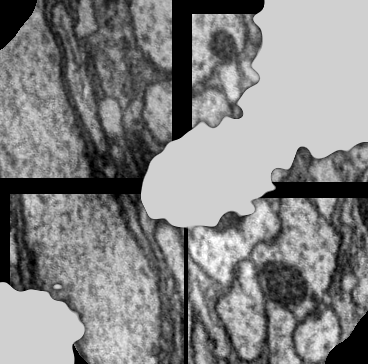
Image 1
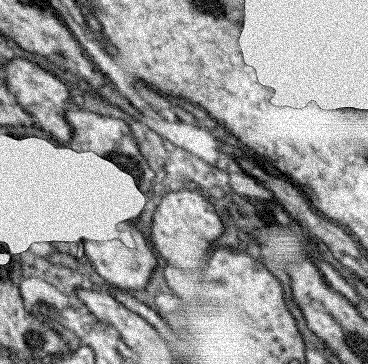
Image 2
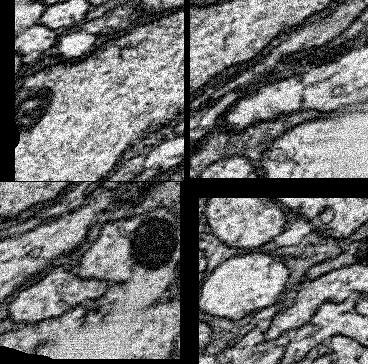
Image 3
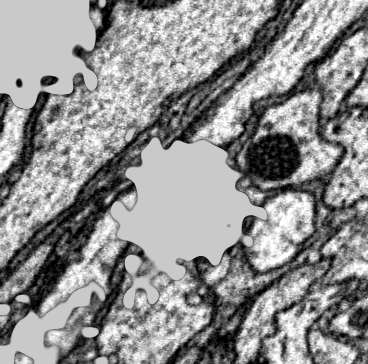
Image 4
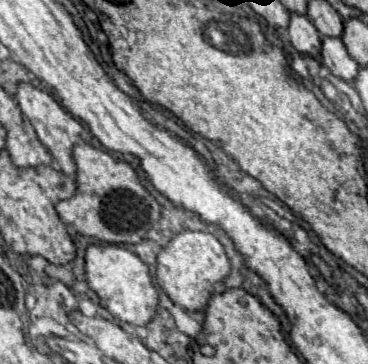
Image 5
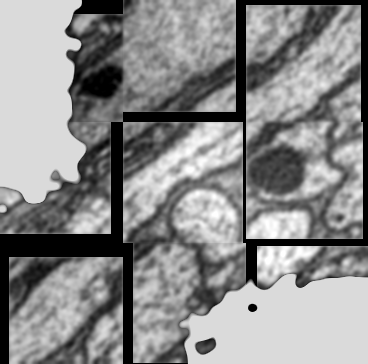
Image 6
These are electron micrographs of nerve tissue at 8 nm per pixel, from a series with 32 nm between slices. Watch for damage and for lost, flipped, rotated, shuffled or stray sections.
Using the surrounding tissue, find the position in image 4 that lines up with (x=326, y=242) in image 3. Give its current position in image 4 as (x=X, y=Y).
(x=218, y=303)

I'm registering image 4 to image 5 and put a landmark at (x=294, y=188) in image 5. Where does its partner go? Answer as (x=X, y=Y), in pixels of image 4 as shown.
(x=105, y=140)

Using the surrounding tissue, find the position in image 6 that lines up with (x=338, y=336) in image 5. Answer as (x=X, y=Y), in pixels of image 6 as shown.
(x=63, y=288)

